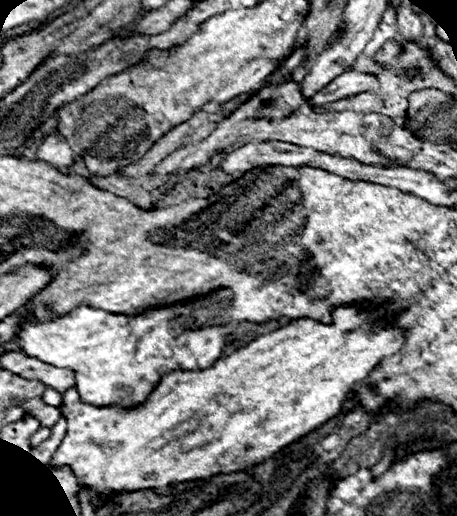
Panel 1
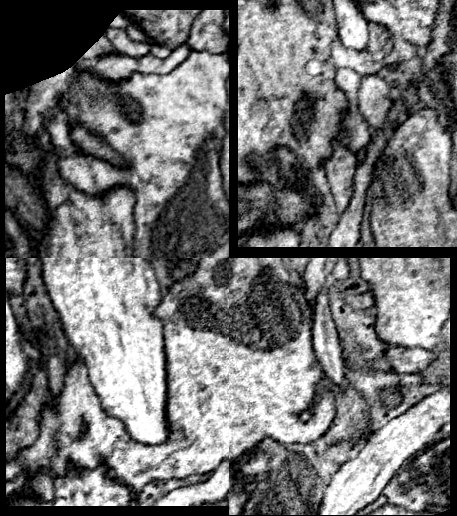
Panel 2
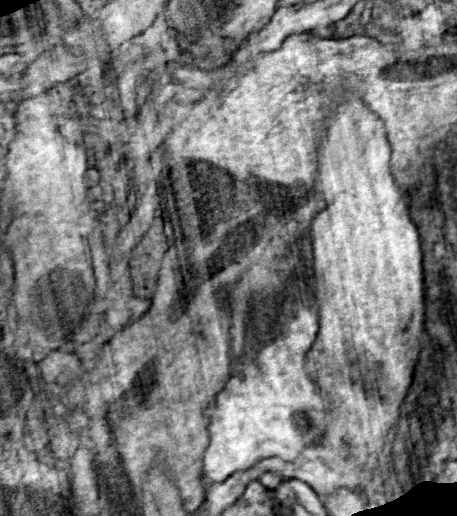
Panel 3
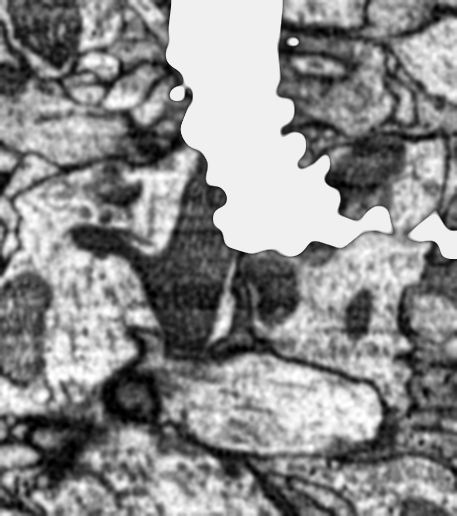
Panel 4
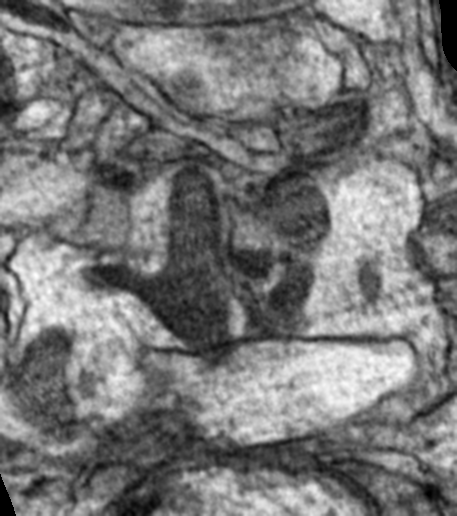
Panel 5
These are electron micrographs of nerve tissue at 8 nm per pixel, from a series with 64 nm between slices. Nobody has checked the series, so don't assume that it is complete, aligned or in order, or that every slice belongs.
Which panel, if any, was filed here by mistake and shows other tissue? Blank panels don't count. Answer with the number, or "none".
none

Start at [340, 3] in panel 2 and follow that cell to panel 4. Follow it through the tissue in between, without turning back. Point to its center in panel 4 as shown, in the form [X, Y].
[107, 66]

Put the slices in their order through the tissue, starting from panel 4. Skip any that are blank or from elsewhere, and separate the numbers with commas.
4, 5, 2, 3, 1

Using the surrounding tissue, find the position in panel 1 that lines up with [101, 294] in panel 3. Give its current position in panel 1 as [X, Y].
[138, 162]

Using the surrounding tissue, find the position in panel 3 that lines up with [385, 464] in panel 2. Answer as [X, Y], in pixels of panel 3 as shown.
[96, 29]

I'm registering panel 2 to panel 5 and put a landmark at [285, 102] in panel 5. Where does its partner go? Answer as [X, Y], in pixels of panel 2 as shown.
[383, 291]

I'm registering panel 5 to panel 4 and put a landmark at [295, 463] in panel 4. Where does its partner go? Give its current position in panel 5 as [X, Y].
[352, 435]

